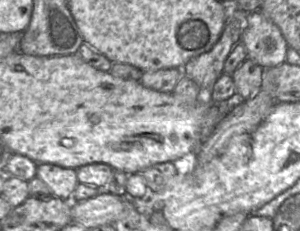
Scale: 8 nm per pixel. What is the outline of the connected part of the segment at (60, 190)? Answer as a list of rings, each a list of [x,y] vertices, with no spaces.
[[[38,164],[36,176],[52,191],[54,197],[71,201],[78,185],[77,171],[55,164]]]

